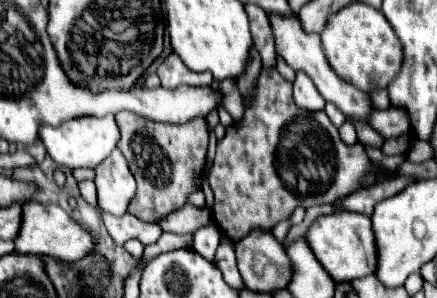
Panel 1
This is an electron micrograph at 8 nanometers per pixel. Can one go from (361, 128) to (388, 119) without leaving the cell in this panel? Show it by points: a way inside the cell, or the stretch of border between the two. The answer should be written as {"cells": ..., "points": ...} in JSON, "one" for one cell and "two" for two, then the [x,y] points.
{"cells":"two","points":[[366,122],[375,132],[379,132],[383,136],[383,140],[386,141]]}

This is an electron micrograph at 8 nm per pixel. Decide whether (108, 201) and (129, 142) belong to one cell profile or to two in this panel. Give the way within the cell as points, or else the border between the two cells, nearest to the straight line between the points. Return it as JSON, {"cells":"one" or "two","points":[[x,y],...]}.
{"cells":"two","points":[[116,147],[125,156],[129,170],[133,173],[136,180],[136,194],[129,202],[128,211]]}

